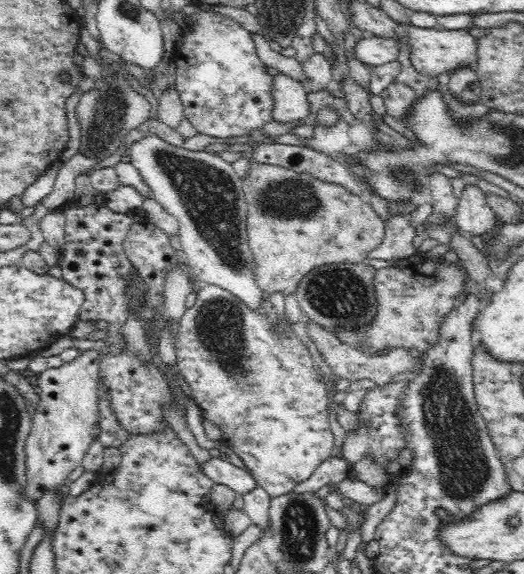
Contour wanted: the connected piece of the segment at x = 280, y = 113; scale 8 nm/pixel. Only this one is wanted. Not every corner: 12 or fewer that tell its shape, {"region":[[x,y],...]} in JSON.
{"region":[[273,77],[273,121],[308,120],[310,103],[302,82]]}

